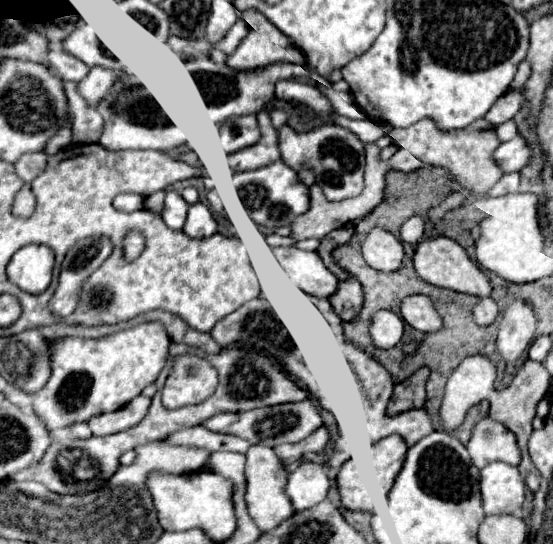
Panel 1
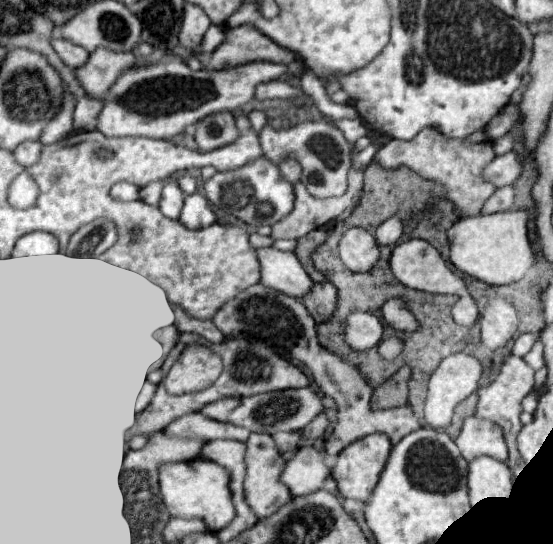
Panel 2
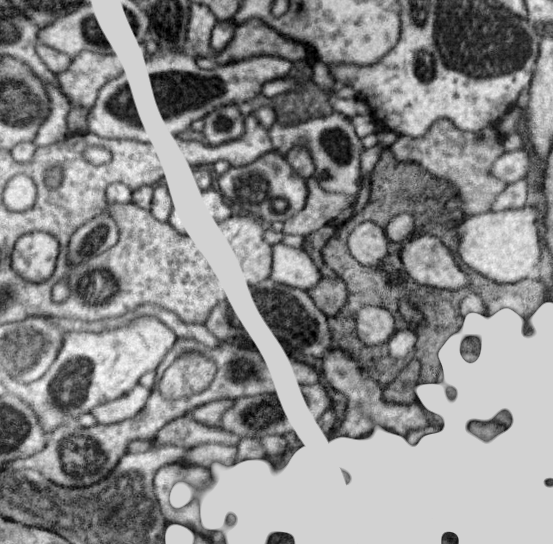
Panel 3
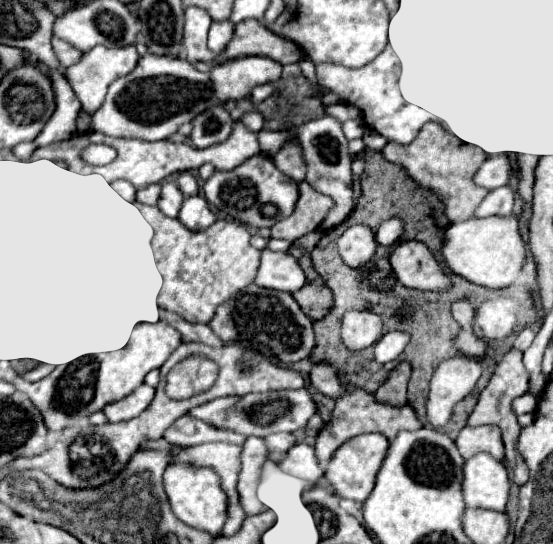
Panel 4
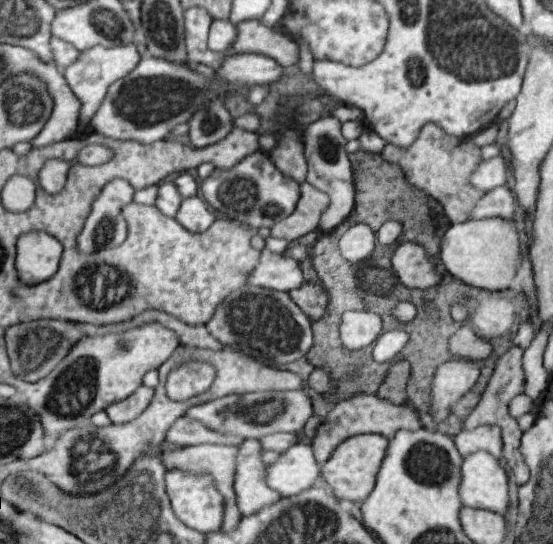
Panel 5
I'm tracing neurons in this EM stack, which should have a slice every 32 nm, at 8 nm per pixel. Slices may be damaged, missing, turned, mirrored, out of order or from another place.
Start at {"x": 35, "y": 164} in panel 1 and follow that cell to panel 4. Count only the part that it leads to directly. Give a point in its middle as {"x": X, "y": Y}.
{"x": 24, "y": 151}

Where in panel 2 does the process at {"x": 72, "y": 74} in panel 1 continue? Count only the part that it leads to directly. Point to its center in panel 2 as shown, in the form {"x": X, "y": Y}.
{"x": 73, "y": 55}

